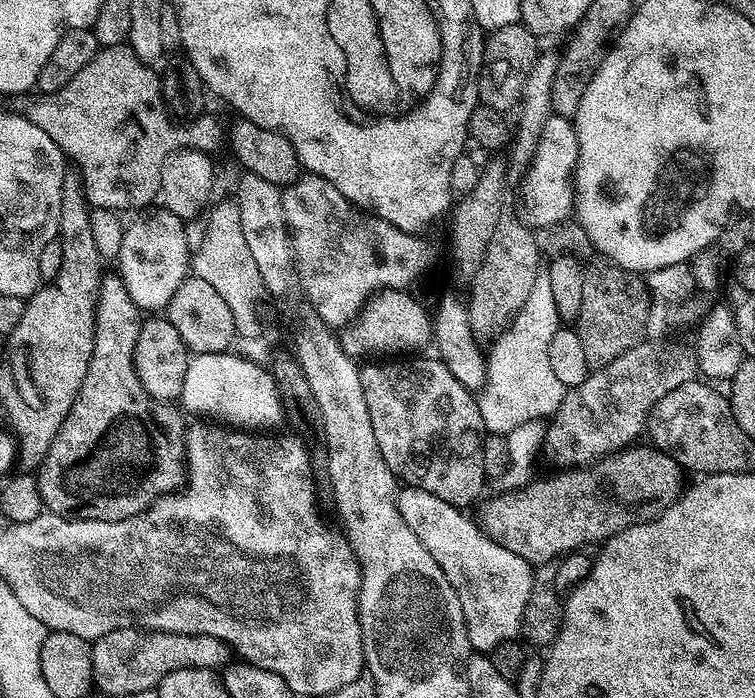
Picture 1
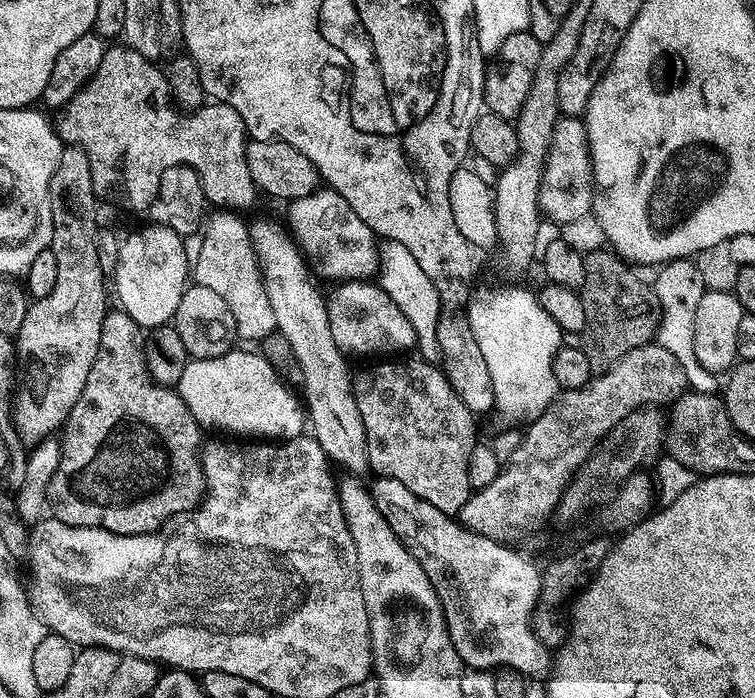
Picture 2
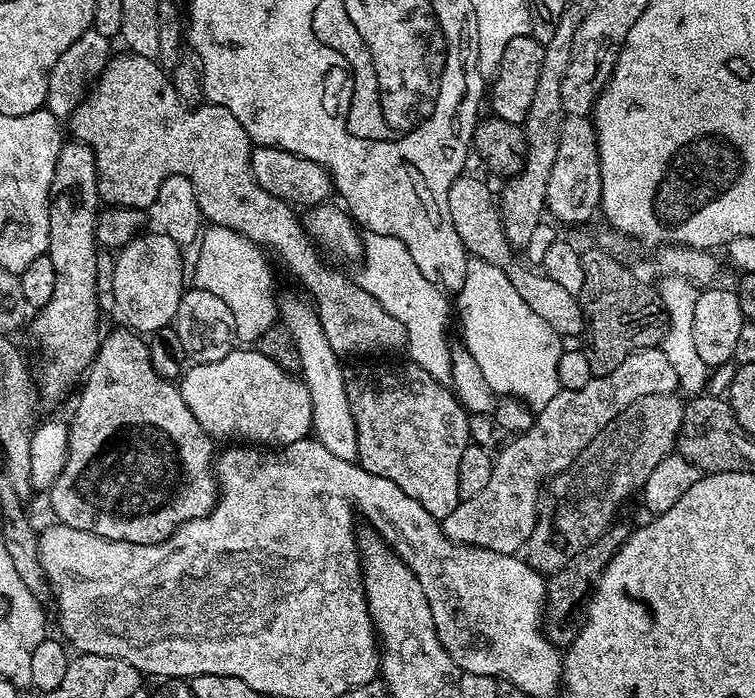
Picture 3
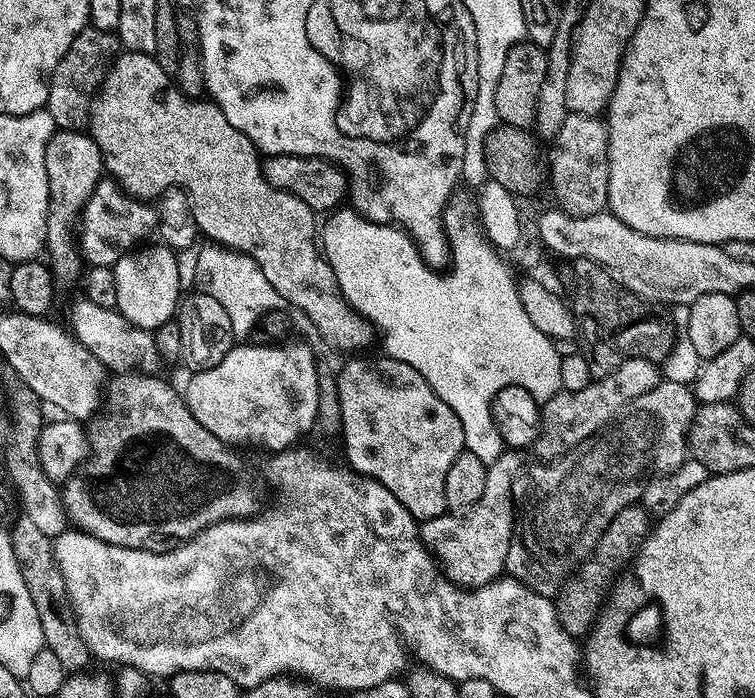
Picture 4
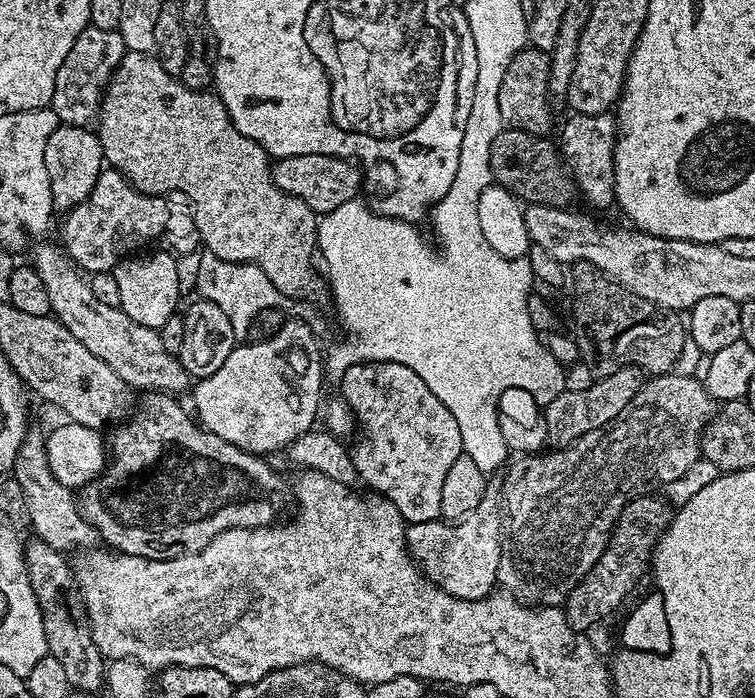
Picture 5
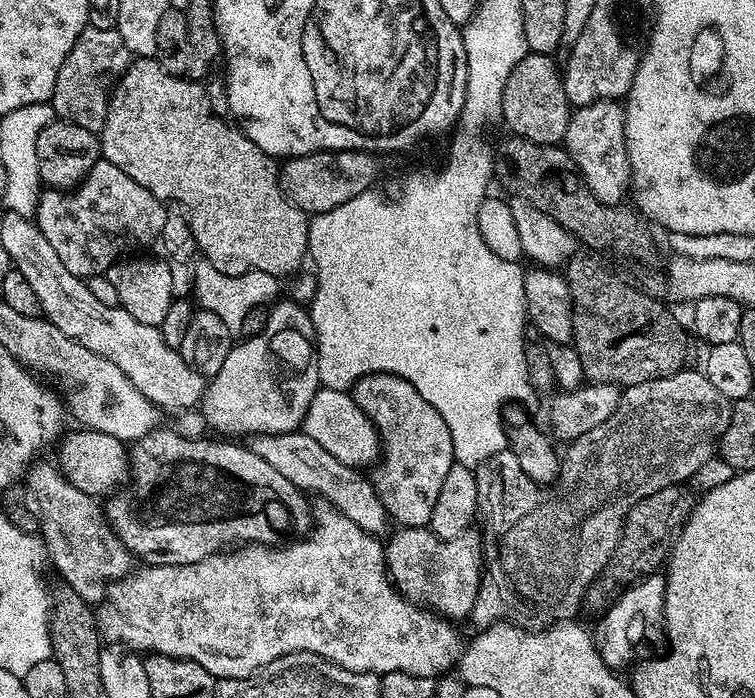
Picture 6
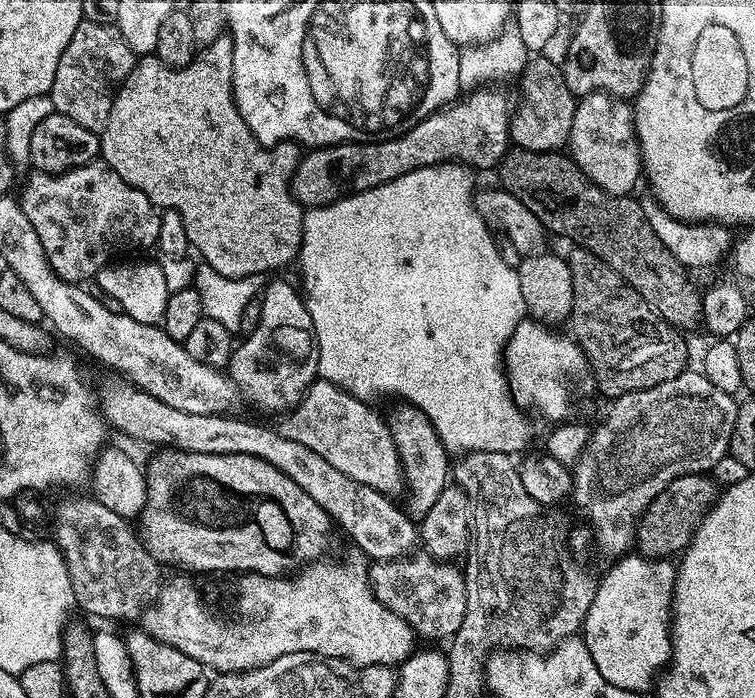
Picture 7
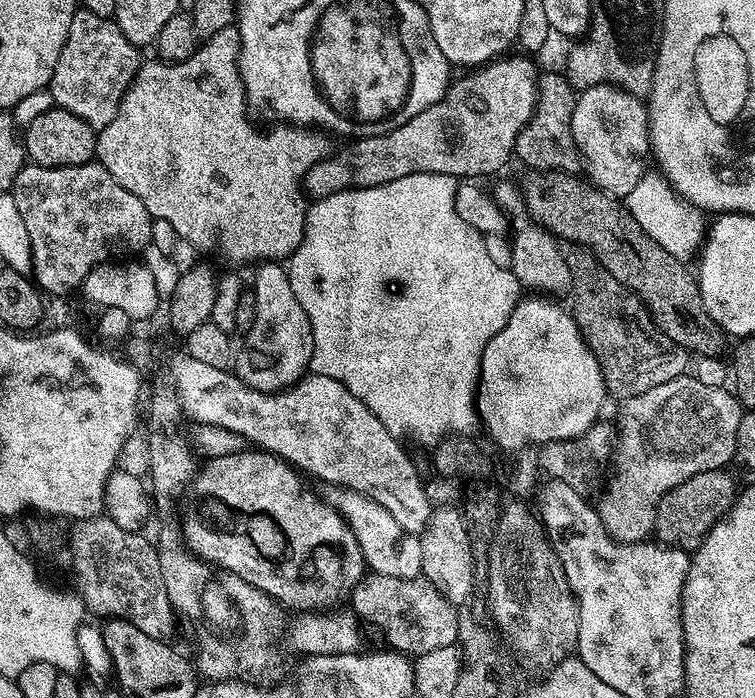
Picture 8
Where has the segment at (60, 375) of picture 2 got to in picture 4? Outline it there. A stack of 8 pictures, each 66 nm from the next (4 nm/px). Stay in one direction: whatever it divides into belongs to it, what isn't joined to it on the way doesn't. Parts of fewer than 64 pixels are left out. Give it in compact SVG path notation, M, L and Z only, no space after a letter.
M57 130L53 132L50 142L46 146L46 178L48 179L48 217L46 218L46 245L47 255L52 255L50 267L52 275L57 281L76 280L82 276L82 252L78 247L78 225L84 215L84 207L94 194L96 183L102 178L104 159L98 150L98 142L84 130Z

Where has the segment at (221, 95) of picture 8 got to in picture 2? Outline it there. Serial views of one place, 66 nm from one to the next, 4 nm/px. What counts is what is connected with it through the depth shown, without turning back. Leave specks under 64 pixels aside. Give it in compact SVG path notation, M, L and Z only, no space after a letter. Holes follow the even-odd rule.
M108 46L104 49L104 57L102 63L98 65L98 70L94 70L92 79L88 80L84 86L72 98L68 104L59 109L58 115L55 117L54 127L56 133L60 135L61 141L65 145L73 144L78 146L86 154L86 158L90 158L90 178L94 186L94 194L101 201L109 200L112 204L117 204L120 208L129 208L132 212L140 212L151 209L154 198L158 194L158 182L162 182L162 170L166 170L170 166L178 166L185 164L194 169L200 175L200 181L204 187L204 199L209 205L223 206L228 210L244 210L240 208L248 208L252 202L258 197L258 189L256 184L250 178L250 166L246 166L246 146L248 140L246 139L246 129L242 118L238 114L238 110L234 110L228 104L219 102L205 103L203 108L197 108L195 112L185 114L183 111L177 109L172 102L172 95L168 89L168 77L163 71L160 72L155 67L157 66L153 61L147 60L142 54L138 54L133 48L127 46L119 46L120 48L112 48L116 46ZM350 280L340 282L327 297L328 321L330 322L330 335L334 337L334 342L338 350L352 356L372 356L383 357L385 354L404 354L407 348L415 349L416 331L402 312L400 307L386 294L386 290L381 288L379 283L368 280Z

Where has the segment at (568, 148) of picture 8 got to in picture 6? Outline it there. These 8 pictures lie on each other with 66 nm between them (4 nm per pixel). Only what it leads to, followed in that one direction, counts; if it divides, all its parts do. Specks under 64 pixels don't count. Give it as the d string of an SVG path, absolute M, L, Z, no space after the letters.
M529 52L514 66L510 78L506 78L506 90L502 94L502 124L511 135L521 136L535 144L559 145L566 134L566 126L574 111L564 89L561 65L546 54Z

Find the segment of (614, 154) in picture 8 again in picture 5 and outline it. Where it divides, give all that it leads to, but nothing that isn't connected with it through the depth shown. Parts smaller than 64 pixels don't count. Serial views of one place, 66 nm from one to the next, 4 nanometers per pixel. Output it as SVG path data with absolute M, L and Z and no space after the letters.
M608 112L597 116L569 115L564 129L558 139L558 151L563 163L572 171L576 179L576 188L584 195L588 204L596 208L604 208L615 201L614 190L614 150L616 149L616 121Z

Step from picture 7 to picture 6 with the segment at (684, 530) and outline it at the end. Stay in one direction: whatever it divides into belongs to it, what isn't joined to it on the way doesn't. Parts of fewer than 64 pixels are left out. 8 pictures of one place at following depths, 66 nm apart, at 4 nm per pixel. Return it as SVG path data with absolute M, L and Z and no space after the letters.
M672 485L663 487L662 490L642 498L641 502L635 503L624 519L618 546L610 562L584 594L583 603L586 608L599 613L607 608L629 584L635 583L641 576L657 573L658 564L661 565L671 553L675 536L684 527L685 521L695 507L695 501L693 493L687 487Z

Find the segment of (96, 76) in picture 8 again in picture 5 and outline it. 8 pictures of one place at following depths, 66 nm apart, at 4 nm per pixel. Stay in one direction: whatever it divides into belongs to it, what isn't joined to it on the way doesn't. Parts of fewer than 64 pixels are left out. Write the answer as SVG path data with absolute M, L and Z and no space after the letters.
M89 26L82 30L82 34L78 34L78 38L74 38L74 46L70 46L70 54L66 54L66 62L58 66L58 78L54 82L54 98L50 105L52 113L60 124L92 128L97 123L104 91L107 90L112 76L116 73L116 67L122 62L125 51L119 30L98 30Z

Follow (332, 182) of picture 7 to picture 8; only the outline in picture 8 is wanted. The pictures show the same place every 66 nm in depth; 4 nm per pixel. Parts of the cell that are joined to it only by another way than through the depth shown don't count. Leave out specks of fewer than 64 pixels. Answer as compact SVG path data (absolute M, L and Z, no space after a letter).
M524 54L512 55L465 71L468 73L461 80L449 83L443 100L422 110L410 122L386 134L353 139L352 152L337 151L331 158L310 166L302 185L305 193L312 198L333 196L349 188L382 186L394 182L394 178L419 172L480 178L476 176L502 171L508 159L513 159L518 134L530 122L536 105L538 67L532 61L535 59Z

